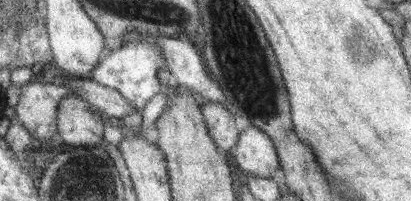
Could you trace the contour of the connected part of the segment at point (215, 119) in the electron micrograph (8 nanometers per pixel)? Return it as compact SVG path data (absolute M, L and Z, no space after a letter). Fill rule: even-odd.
M203 103L203 111L217 147L221 147L223 153L229 153L233 147L237 147L241 133L233 119L235 113L225 103Z

